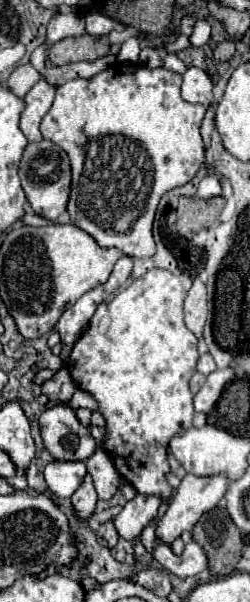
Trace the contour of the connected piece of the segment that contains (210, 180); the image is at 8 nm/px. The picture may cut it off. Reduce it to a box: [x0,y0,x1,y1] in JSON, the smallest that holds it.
[196,174,222,200]

